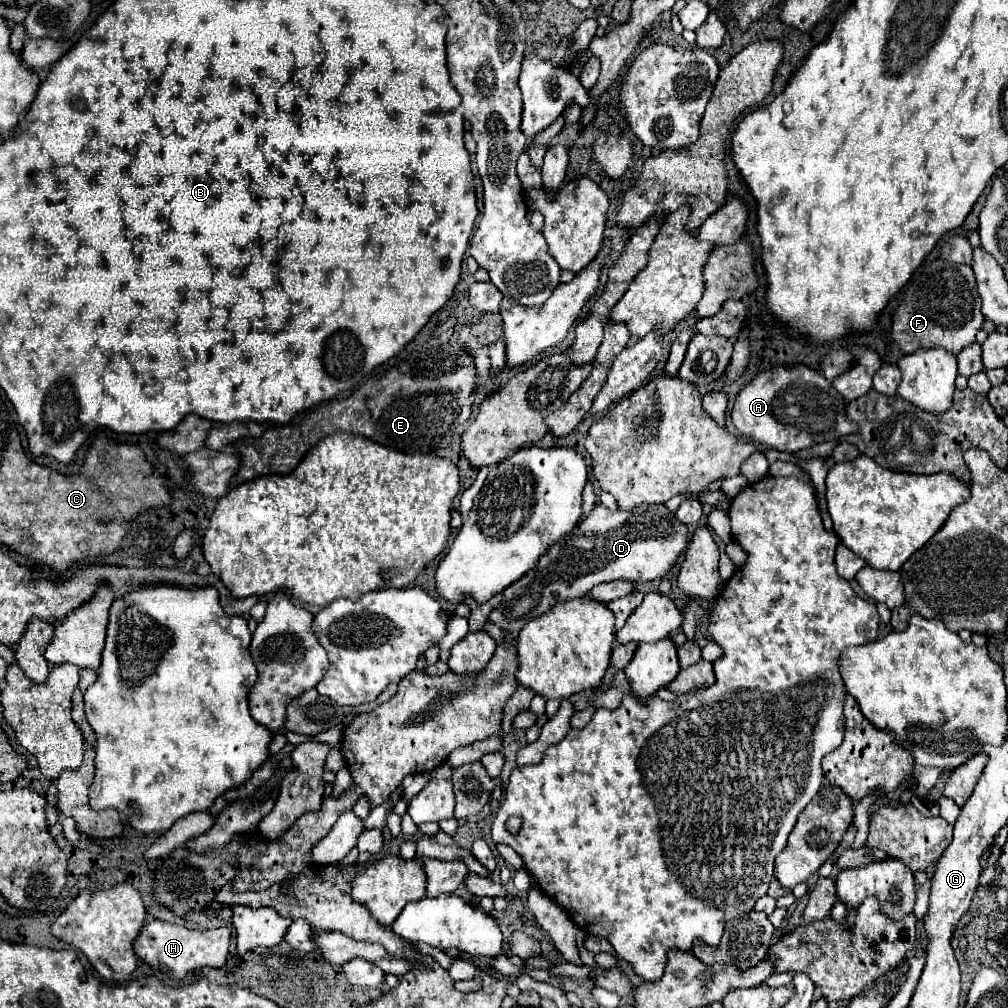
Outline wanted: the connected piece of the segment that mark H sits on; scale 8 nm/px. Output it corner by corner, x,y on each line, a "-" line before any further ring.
160,919
144,923
142,931
134,939
134,951
142,961
150,963
156,969
168,971
176,979
182,979
188,971
194,971
200,967
222,967
226,963
228,945
230,945
228,927
198,931
198,929
188,929
182,925
168,923
168,921
160,921

